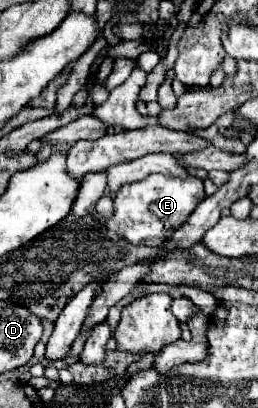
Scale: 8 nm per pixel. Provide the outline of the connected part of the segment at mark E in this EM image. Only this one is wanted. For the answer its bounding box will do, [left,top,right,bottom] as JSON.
[105,174,205,246]

